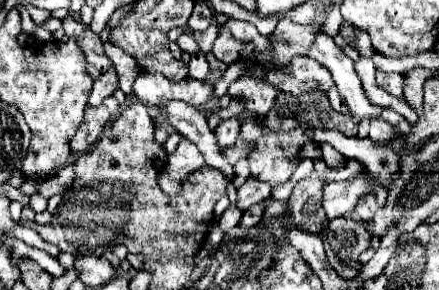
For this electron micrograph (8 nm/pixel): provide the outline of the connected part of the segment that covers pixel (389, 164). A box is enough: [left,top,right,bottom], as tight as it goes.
[308,129,400,173]

